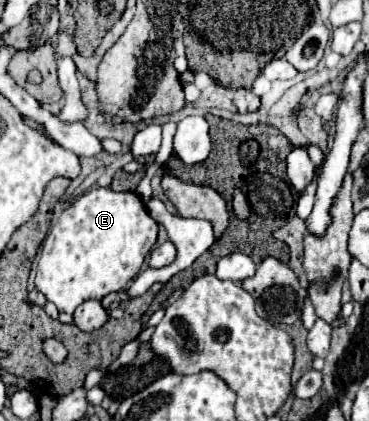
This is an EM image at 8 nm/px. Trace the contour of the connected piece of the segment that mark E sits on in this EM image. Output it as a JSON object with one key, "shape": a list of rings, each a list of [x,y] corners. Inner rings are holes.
{"shape":[[[95,188],[75,200],[67,210],[63,210],[59,222],[49,230],[41,246],[35,286],[39,292],[45,294],[47,300],[51,300],[59,308],[59,312],[73,314],[73,310],[85,300],[101,300],[105,294],[119,292],[121,288],[125,288],[139,274],[145,256],[157,242],[157,232],[159,224],[149,216],[143,200],[135,192]]]}

